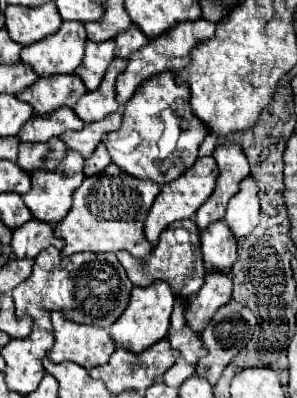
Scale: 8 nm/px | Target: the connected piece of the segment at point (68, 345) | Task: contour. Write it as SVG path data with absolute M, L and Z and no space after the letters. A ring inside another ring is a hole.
M51 313L51 321L53 321L55 345L47 357L57 363L73 361L91 371L93 367L105 365L111 353L115 351L115 343L109 331L101 327L77 325L65 321L61 313Z

